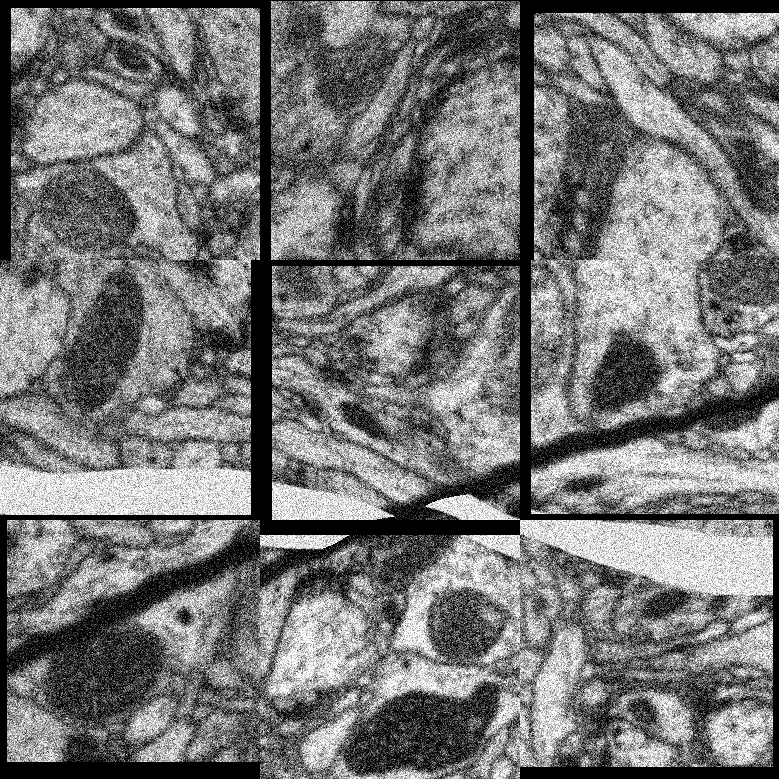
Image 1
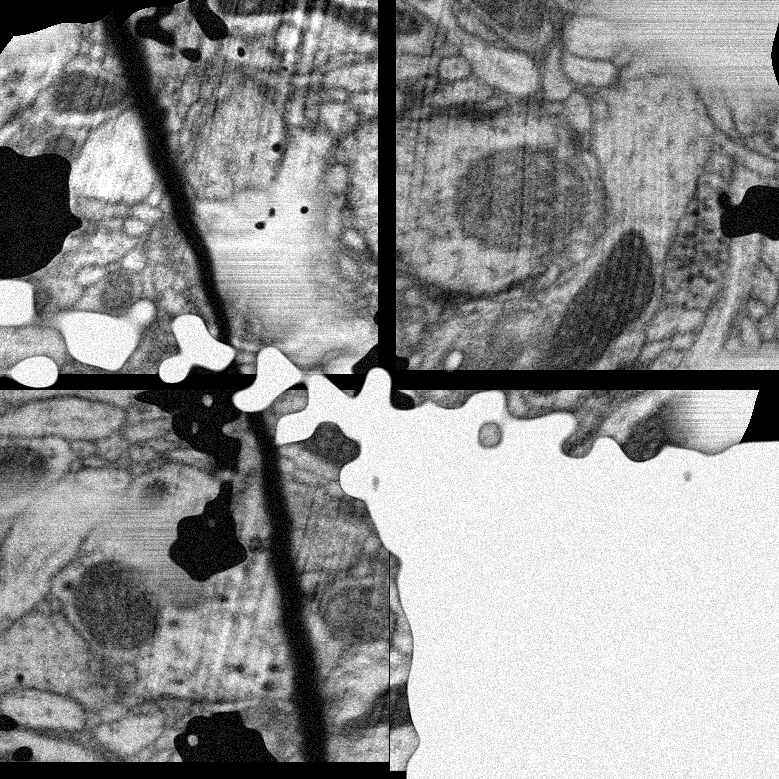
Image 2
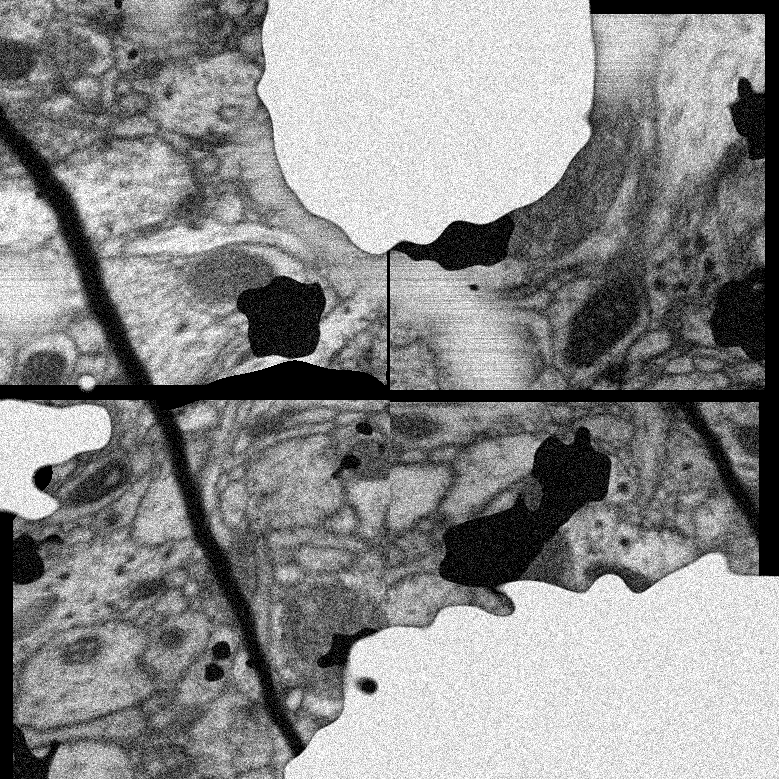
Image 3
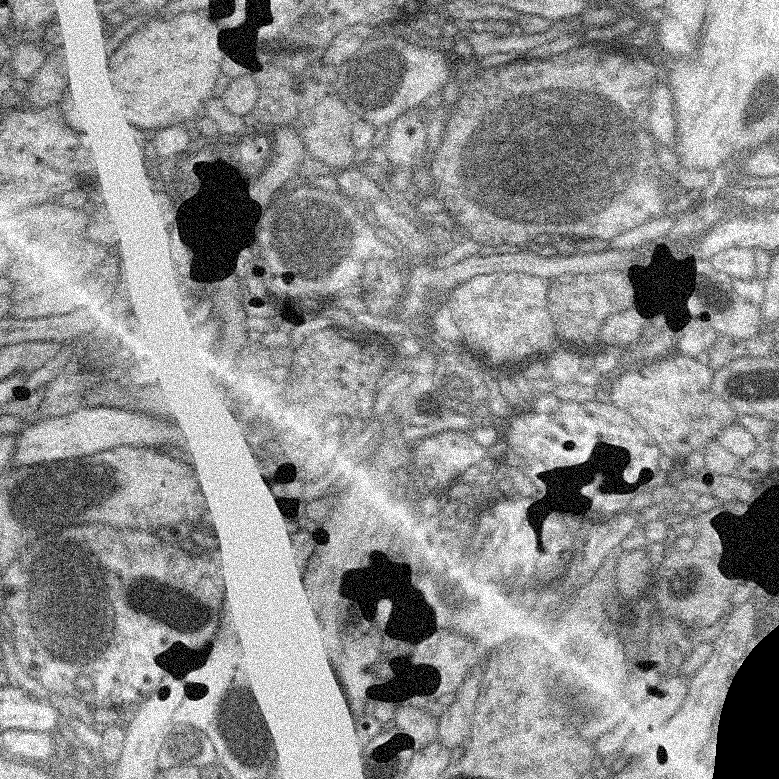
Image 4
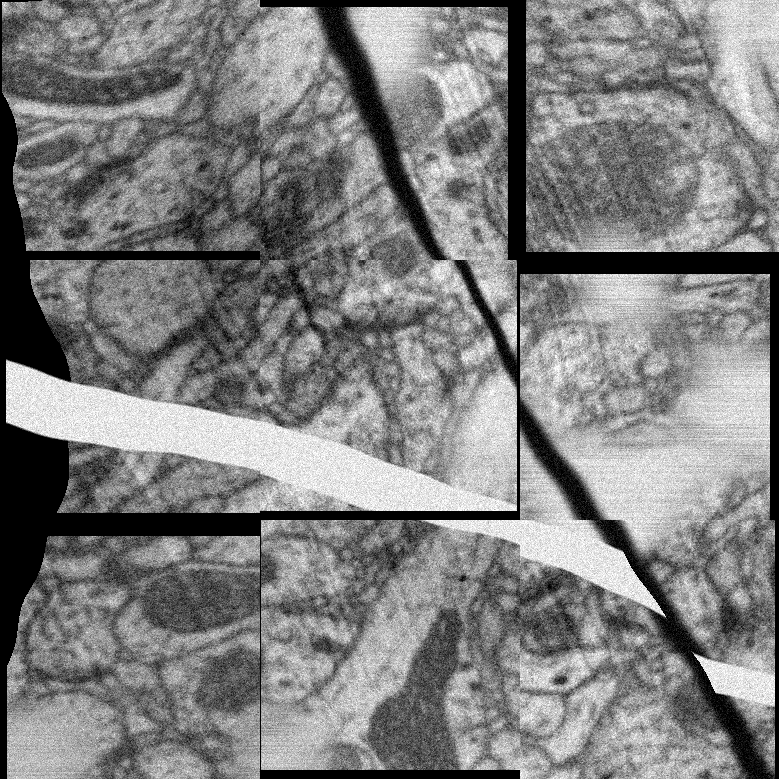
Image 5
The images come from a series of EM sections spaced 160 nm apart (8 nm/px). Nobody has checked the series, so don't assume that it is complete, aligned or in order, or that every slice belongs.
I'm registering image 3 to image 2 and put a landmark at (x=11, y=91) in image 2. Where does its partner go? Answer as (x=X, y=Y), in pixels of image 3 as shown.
(x=65, y=475)

